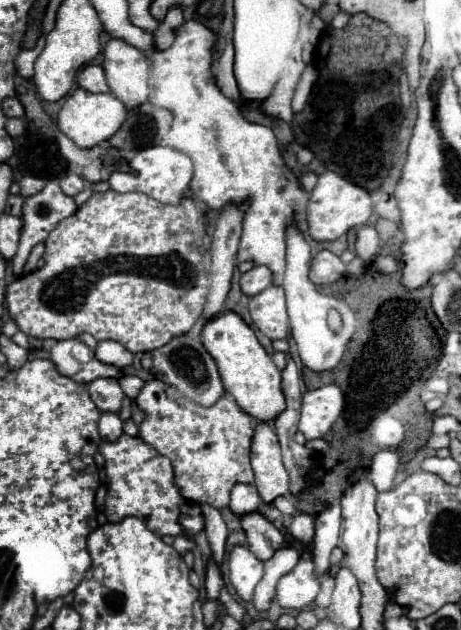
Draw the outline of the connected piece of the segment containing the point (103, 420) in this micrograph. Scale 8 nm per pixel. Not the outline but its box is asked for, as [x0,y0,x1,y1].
[98,412,122,442]

